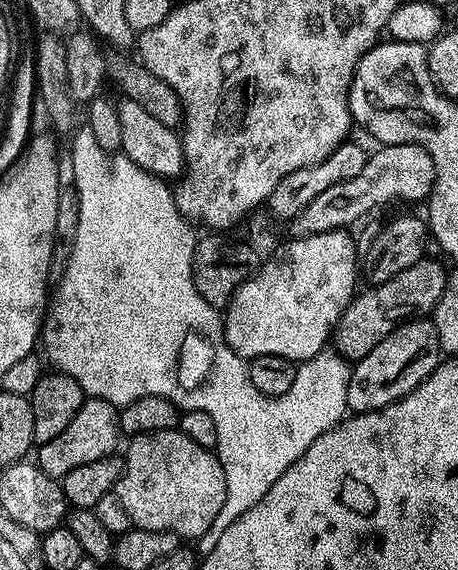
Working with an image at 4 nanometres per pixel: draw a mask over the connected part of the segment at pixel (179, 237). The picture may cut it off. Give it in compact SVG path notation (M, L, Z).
M79 128L74 130L74 133L76 132L75 138L71 141L71 169L75 172L75 189L79 192L79 201L77 200L79 221L75 224L75 236L71 241L71 257L67 261L65 271L58 278L59 290L56 293L54 290L53 293L53 308L49 313L51 334L47 337L48 354L46 353L46 356L49 361L49 356L51 356L51 361L55 364L52 366L56 370L62 371L74 379L83 388L83 392L88 398L100 397L115 406L122 407L132 405L133 402L142 397L157 395L158 397L169 398L171 402L179 406L180 410L196 409L197 411L205 411L211 416L217 427L217 439L219 440L217 456L227 476L227 498L221 507L221 515L217 515L215 528L205 531L205 535L198 538L197 545L200 545L200 550L206 551L217 547L217 543L221 543L224 531L237 518L245 515L245 511L249 511L249 507L257 504L267 494L269 487L273 487L273 483L277 483L277 479L281 479L281 475L285 475L285 471L289 471L289 467L293 467L293 463L297 463L297 459L301 459L301 455L305 455L305 451L309 451L313 439L325 435L325 431L329 431L348 416L347 396L349 395L352 366L338 349L328 347L322 349L313 359L302 362L296 368L293 387L289 387L289 391L285 391L285 395L266 397L264 393L257 391L257 387L253 387L248 362L231 350L227 336L223 334L223 317L220 310L214 309L209 303L205 303L205 299L201 299L201 295L197 291L193 279L193 259L195 258L197 233L194 233L196 230L193 228L192 222L188 221L177 207L174 192L170 188L167 190L168 182L162 177L154 177L152 173L145 172L140 165L131 161L122 152L102 149L91 129Z

